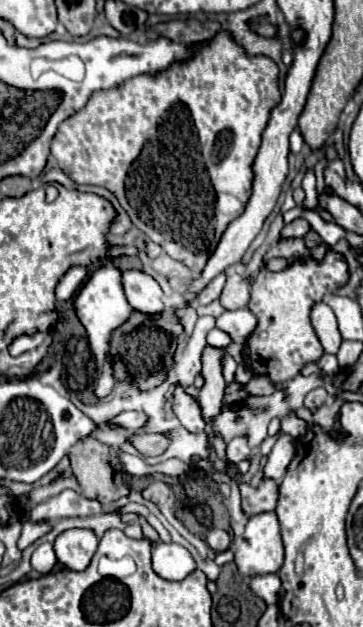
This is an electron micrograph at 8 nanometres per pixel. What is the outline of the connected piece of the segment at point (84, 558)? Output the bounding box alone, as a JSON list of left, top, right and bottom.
[53,529,97,571]

